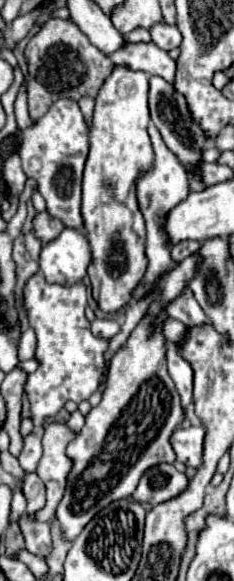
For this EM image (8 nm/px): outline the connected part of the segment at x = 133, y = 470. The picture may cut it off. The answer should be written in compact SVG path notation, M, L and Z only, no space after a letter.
M190 255L188 259L184 259L174 271L170 271L166 285L162 289L162 295L154 299L154 303L150 305L150 313L156 313L156 327L152 327L152 319L146 317L138 323L138 327L132 331L130 339L116 351L116 355L112 357L110 363L110 371L108 371L108 379L106 379L106 389L102 395L102 401L98 403L98 407L94 407L88 415L86 415L86 423L82 427L82 431L70 441L66 455L72 459L72 469L68 473L68 485L66 485L66 493L62 497L62 501L58 503L56 509L56 521L60 523L62 535L68 541L74 541L80 531L86 527L86 523L106 505L110 505L112 501L118 499L126 499L134 493L138 479L142 477L142 473L158 463L174 463L176 455L170 447L170 435L172 431L180 425L182 421L182 413L184 409L180 407L180 399L176 393L176 387L172 383L172 379L168 377L166 371L166 359L164 359L164 333L162 333L162 323L164 323L164 305L168 301L172 301L176 295L182 293L184 285L194 277L196 273L196 265L198 265L198 255Z

